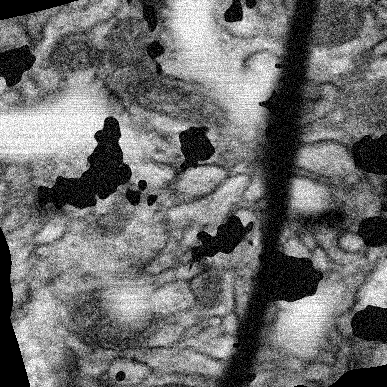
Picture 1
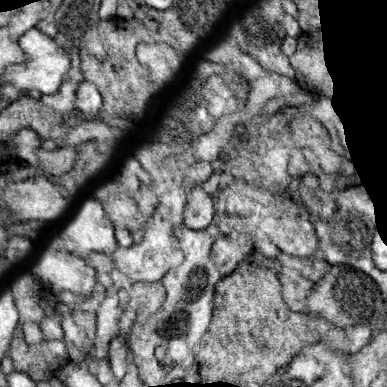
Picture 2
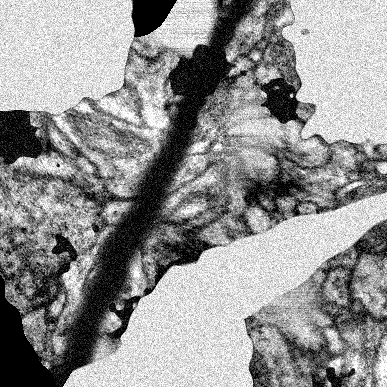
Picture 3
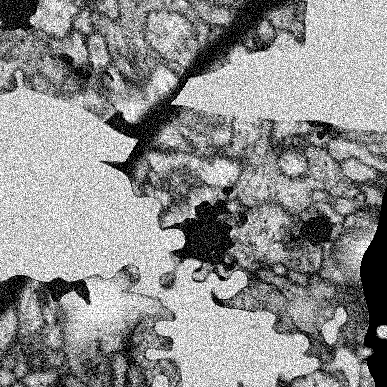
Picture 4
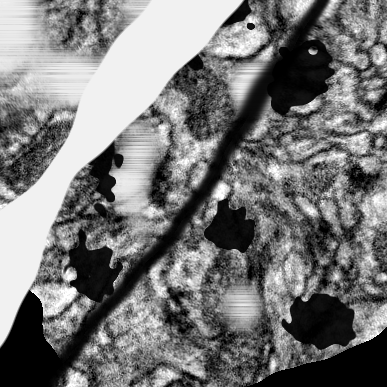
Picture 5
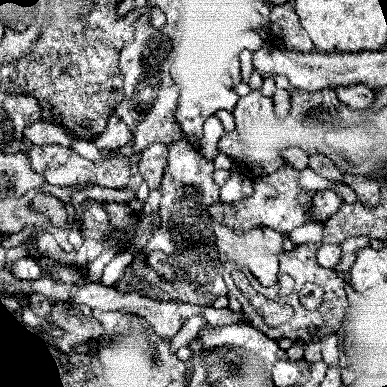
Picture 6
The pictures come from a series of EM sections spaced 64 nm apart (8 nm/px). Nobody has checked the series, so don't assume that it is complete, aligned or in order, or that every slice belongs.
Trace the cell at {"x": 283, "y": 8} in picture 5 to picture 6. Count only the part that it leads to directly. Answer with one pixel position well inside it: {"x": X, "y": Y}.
{"x": 369, "y": 277}

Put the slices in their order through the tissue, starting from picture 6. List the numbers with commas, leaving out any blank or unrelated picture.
6, 2, 4, 3, 1, 5

